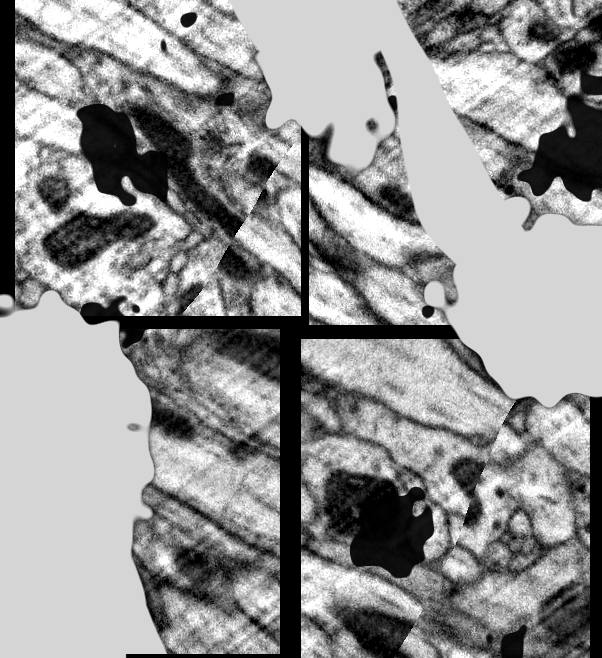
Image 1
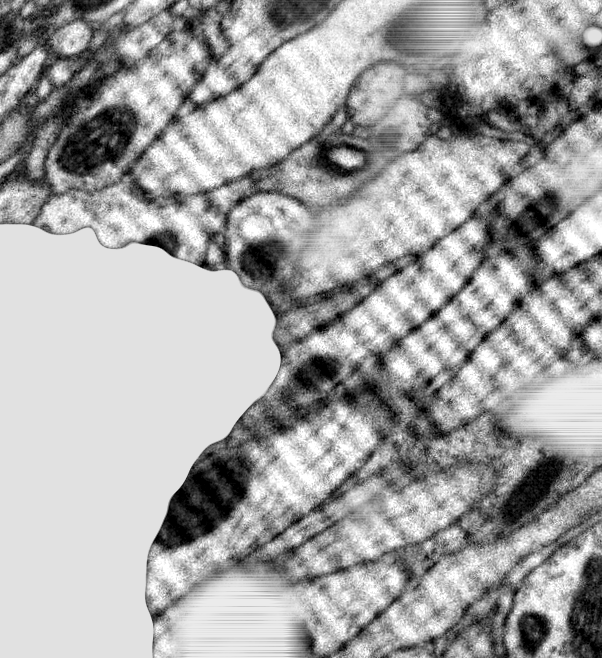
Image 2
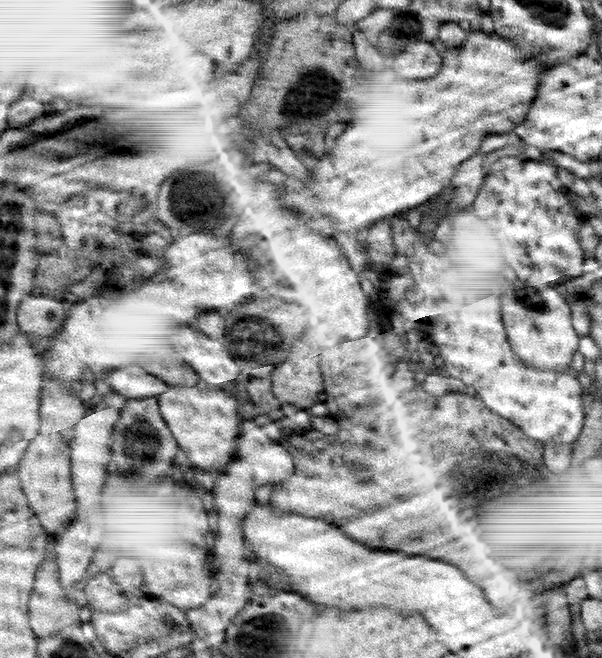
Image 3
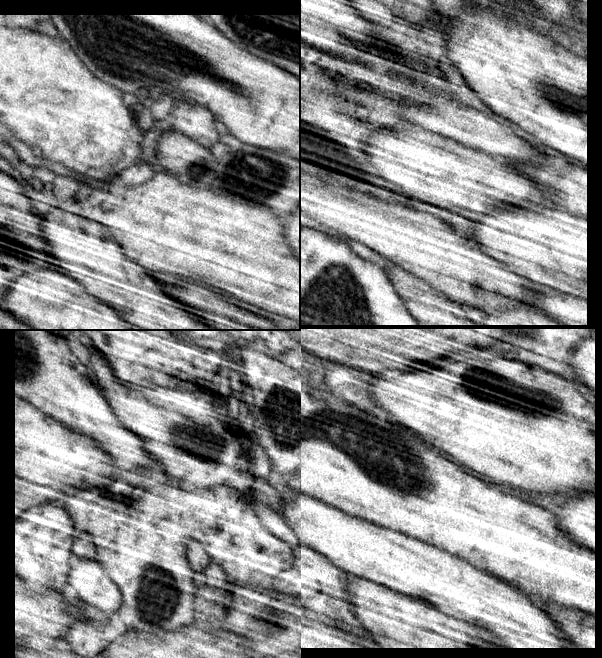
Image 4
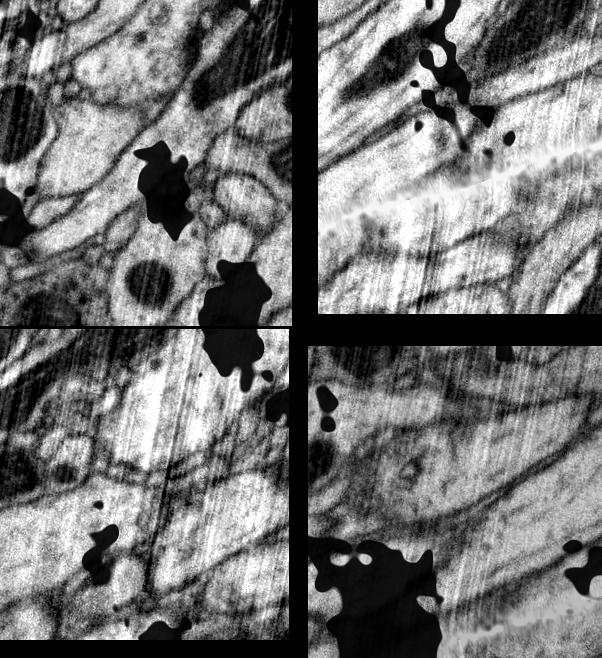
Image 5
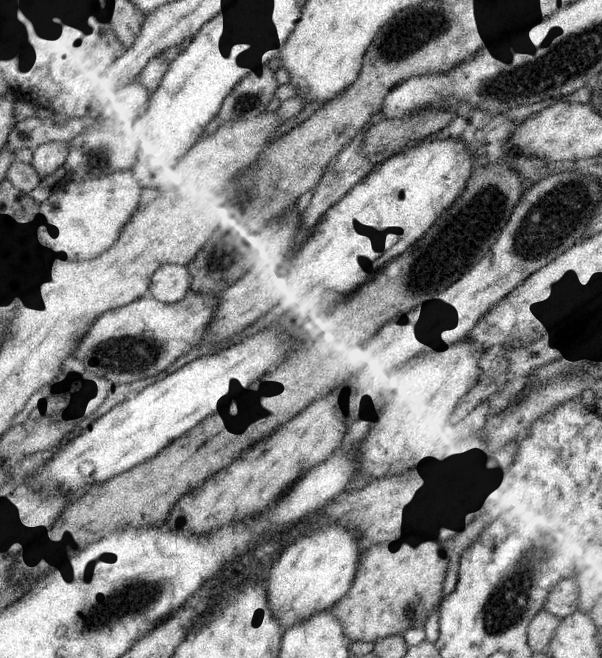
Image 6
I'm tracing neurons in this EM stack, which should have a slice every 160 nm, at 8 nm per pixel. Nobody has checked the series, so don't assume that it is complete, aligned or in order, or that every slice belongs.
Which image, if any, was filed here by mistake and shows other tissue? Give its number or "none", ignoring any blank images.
3

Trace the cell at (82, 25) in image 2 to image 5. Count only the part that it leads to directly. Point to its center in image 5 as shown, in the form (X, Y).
(75, 4)

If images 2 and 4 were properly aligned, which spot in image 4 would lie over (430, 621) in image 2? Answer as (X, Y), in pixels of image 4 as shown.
(495, 299)

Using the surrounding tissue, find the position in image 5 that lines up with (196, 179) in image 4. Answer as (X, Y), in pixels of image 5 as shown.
(86, 471)

